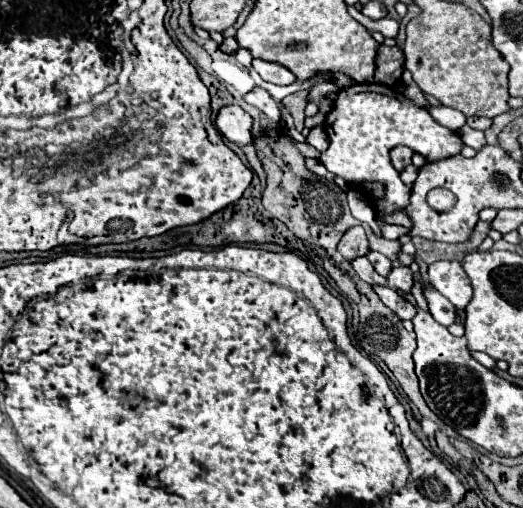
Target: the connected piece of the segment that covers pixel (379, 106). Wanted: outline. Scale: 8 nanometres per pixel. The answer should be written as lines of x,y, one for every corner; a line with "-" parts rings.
354,84
342,88
334,100
332,112
326,116
324,132
328,134
330,146
320,154
320,162
334,174
346,180
346,184
358,192
364,190
368,182
380,182
384,188
384,196
366,196
370,206
376,212
376,224
386,240
398,240
408,234
408,228
394,226
382,222
380,214
392,216
402,212
408,206
408,188
400,180
400,174
390,164
390,150
398,144
410,146
414,152
422,152
432,162
456,156
462,148
462,140
458,132
440,126
428,110
414,106
404,94
394,88
386,88
382,84

